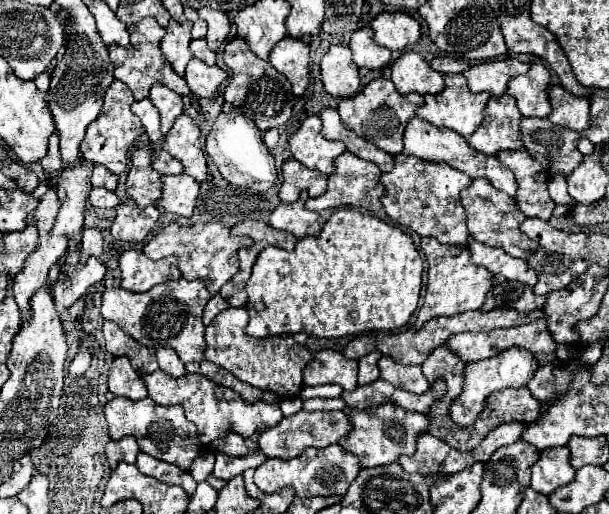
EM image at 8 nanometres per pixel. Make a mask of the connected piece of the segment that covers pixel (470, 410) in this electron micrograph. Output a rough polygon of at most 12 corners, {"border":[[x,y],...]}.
{"border":[[512,346],[472,362],[450,406],[460,426],[476,422],[486,398],[528,384],[538,370],[532,352]]}

